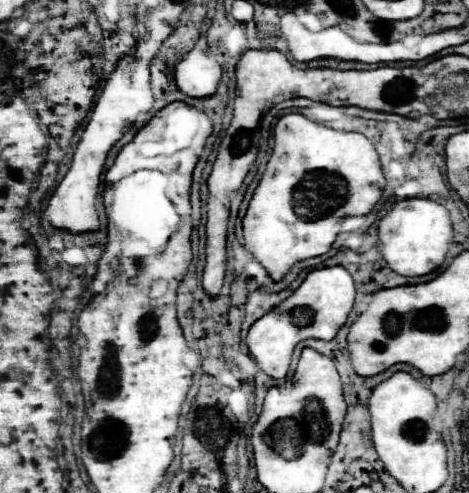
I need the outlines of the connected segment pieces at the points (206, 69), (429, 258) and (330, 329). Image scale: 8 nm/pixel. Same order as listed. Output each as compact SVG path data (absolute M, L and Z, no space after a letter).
M201 38L195 48L177 64L175 80L181 92L193 98L213 96L221 80L221 66L215 62L207 42Z
M409 198L393 204L393 210L379 222L379 250L389 264L401 276L423 276L437 270L449 250L453 236L449 212L435 200Z
M343 266L313 270L285 302L281 302L249 328L249 334L245 338L249 354L265 374L269 374L271 378L285 378L295 346L305 338L333 340L339 328L347 322L353 302L355 284L351 274Z

